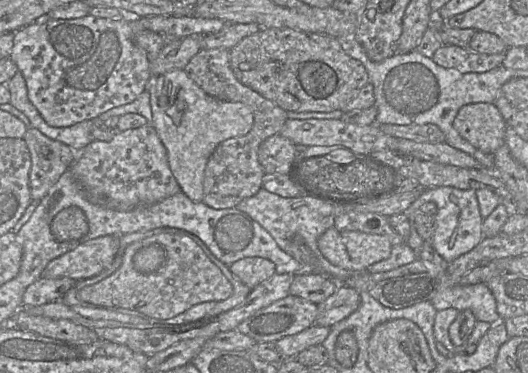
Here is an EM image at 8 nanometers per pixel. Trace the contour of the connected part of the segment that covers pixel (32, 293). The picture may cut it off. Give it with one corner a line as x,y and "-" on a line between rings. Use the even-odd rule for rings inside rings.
40,278
24,292
22,308
44,305
59,300
77,281
71,278

